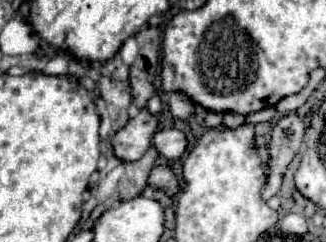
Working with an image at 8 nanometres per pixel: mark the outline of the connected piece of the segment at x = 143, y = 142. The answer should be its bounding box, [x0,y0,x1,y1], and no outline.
[111,108,159,162]

